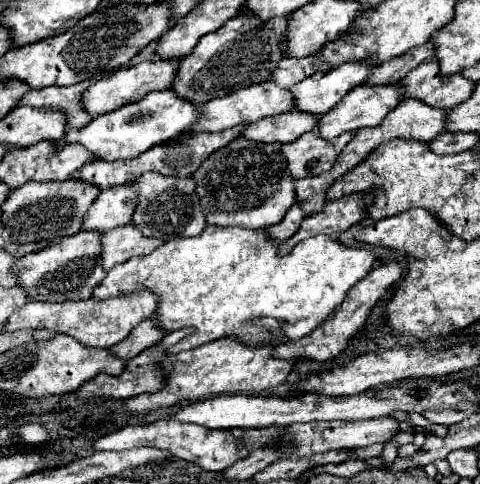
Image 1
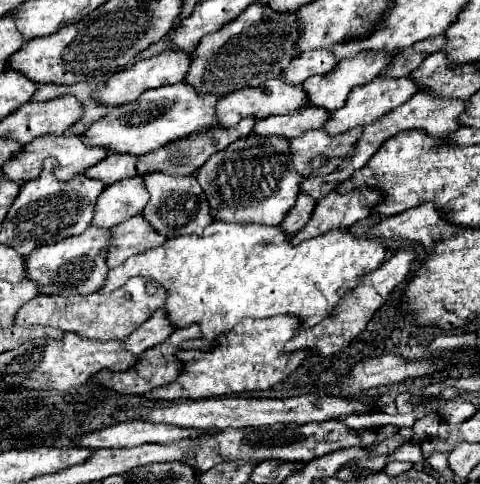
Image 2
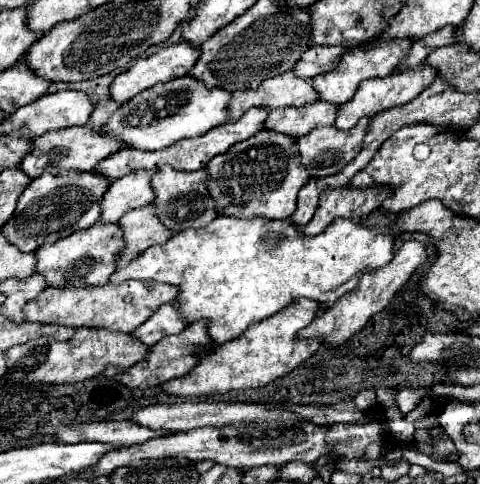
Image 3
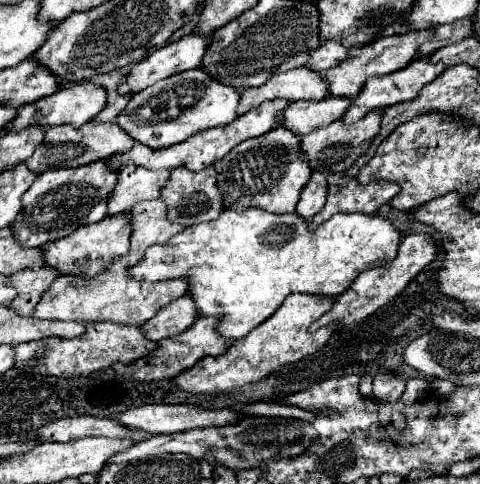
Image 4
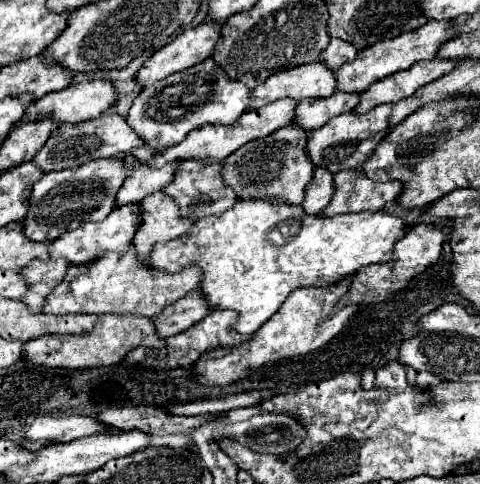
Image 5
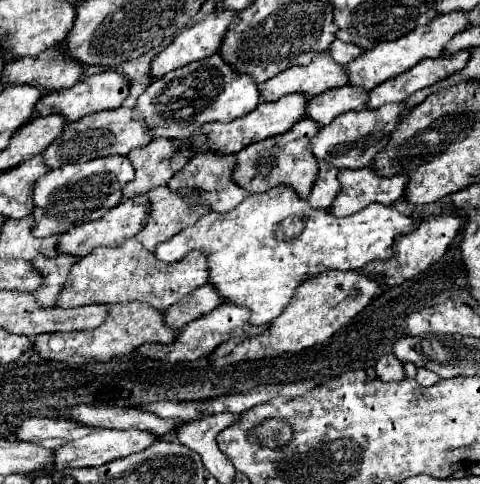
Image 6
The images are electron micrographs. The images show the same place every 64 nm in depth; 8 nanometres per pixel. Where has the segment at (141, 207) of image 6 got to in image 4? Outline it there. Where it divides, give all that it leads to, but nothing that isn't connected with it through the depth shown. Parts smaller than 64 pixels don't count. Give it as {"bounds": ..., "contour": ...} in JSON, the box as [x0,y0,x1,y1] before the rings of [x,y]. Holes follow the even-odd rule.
{"bounds":[44,212,132,276],"contour":[[[130,212],[108,216],[96,224],[84,224],[82,228],[74,230],[70,236],[54,240],[52,244],[44,246],[44,260],[50,266],[56,266],[62,274],[84,274],[94,276],[102,272],[114,256],[128,254],[130,250],[130,236],[132,236],[132,220]]]}

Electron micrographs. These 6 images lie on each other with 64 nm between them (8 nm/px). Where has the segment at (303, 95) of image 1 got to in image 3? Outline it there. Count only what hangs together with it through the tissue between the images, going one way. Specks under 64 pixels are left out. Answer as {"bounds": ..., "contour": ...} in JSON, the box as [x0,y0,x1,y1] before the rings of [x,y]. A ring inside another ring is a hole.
{"bounds":[314,40,414,106],"contour":[[[386,40],[386,42],[372,42],[372,44],[362,44],[362,46],[356,46],[352,50],[346,50],[340,64],[326,72],[326,74],[320,74],[320,76],[314,76],[314,84],[316,84],[316,90],[320,92],[320,100],[326,100],[326,102],[334,102],[338,106],[342,106],[344,102],[352,100],[360,82],[362,80],[368,80],[368,78],[376,78],[376,76],[388,76],[392,74],[400,64],[402,64],[402,58],[410,52],[412,48],[412,42],[414,40]]]}

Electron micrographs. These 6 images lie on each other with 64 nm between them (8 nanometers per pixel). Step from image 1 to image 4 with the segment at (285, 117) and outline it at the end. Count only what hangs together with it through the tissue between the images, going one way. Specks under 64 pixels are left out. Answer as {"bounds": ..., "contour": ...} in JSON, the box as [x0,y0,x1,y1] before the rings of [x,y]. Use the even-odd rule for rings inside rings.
{"bounds":[284,96,354,136],"contour":[[[326,96],[324,100],[298,100],[292,102],[284,112],[284,124],[288,130],[304,136],[312,130],[328,126],[332,120],[338,120],[346,114],[354,98],[346,96]]]}

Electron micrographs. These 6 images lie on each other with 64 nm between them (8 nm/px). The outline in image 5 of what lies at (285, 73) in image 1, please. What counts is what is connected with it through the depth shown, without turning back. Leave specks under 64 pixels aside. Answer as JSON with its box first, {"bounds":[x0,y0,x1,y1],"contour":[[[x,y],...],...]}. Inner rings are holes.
{"bounds":[320,38,358,70],"contour":[[[332,38],[330,44],[328,44],[328,48],[324,48],[324,52],[320,54],[320,58],[324,62],[328,62],[332,70],[338,70],[342,64],[352,62],[356,58],[356,54],[358,54],[358,50],[352,44],[346,44],[344,40]]]}

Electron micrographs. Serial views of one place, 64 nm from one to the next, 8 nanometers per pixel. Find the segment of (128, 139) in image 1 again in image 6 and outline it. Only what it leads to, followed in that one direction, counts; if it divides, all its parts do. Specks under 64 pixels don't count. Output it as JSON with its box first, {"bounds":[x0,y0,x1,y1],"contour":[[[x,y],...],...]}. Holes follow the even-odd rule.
{"bounds":[134,54,260,138],"contour":[[[212,54],[210,58],[196,60],[154,80],[134,108],[136,116],[144,116],[144,120],[152,124],[152,138],[190,138],[196,128],[200,130],[212,120],[232,122],[234,118],[246,116],[258,102],[260,86],[254,76],[236,72],[220,54]]]}

